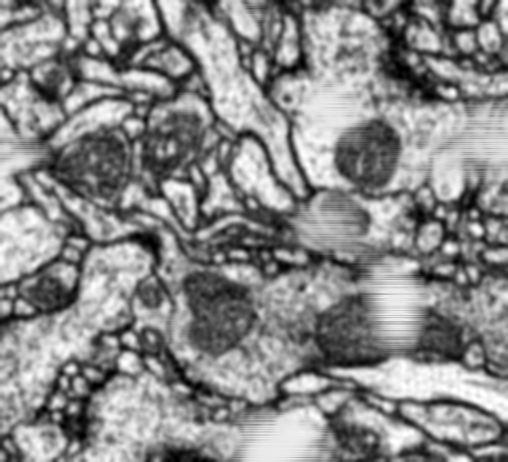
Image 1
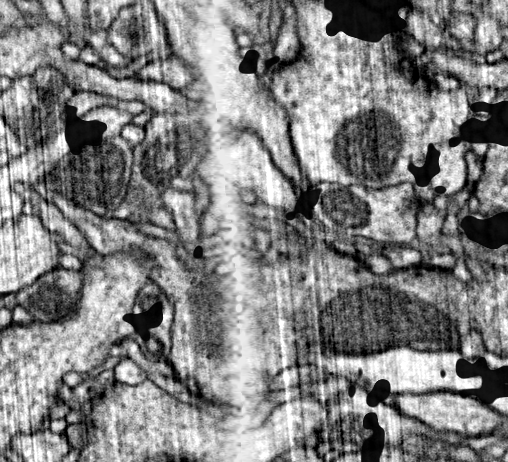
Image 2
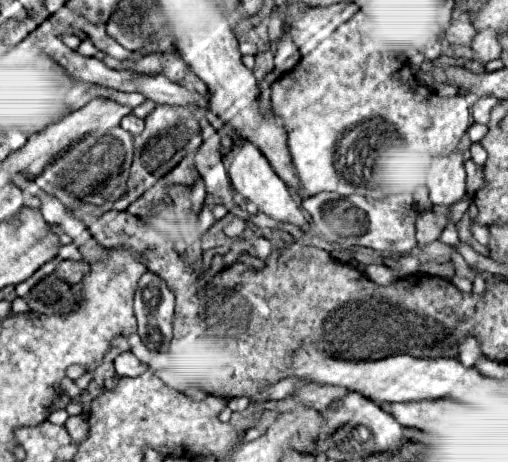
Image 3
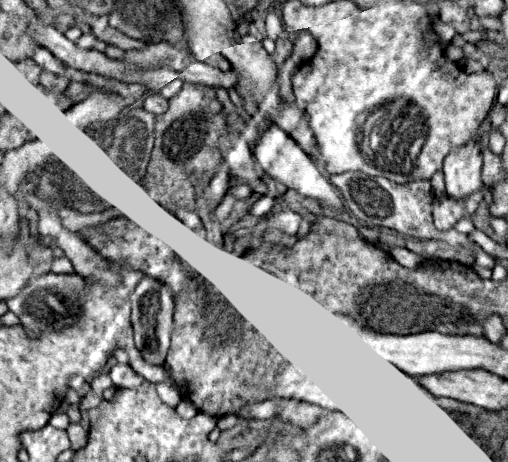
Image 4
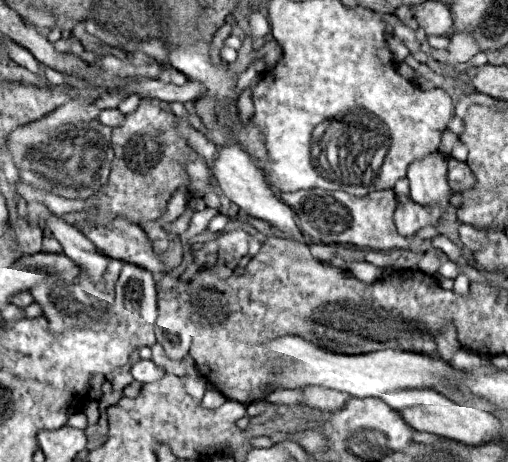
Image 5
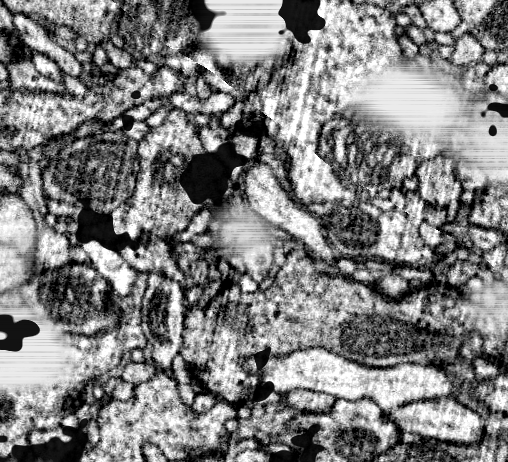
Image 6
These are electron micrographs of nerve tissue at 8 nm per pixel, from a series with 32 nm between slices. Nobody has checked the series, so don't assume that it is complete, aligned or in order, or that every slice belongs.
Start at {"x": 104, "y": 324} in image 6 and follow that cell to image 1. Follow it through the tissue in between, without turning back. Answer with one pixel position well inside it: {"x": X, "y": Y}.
{"x": 53, "y": 288}

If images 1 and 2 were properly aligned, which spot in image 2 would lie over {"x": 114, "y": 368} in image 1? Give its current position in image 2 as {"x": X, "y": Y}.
{"x": 114, "y": 377}

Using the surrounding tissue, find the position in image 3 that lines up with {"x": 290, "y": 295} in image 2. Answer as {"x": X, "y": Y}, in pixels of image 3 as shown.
{"x": 290, "y": 304}

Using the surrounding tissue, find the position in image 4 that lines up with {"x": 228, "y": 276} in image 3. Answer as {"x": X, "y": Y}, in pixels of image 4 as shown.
{"x": 254, "y": 256}

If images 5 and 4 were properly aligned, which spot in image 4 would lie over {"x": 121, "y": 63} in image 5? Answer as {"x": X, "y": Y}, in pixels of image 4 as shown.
{"x": 144, "y": 56}

